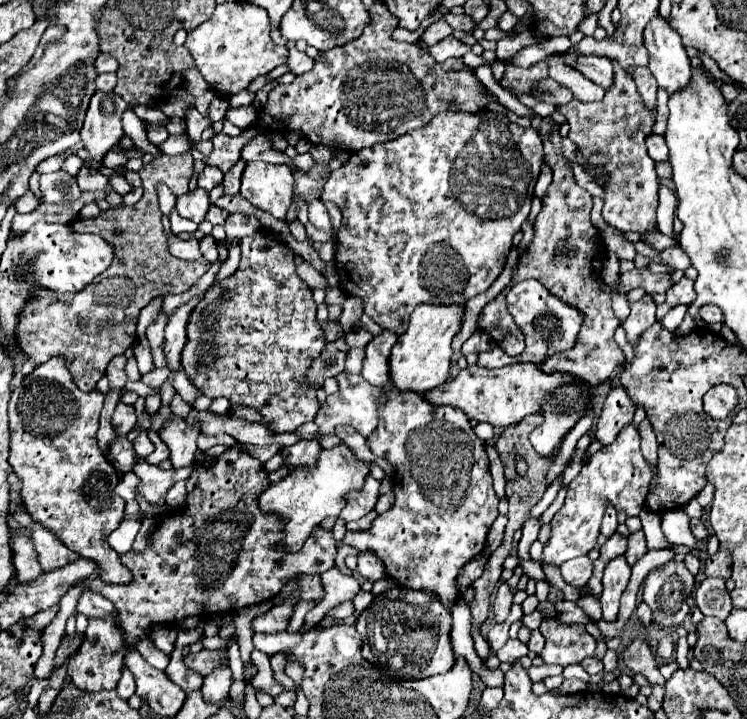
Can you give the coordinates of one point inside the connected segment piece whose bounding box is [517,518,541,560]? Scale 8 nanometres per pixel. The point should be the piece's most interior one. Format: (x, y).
(531, 528)

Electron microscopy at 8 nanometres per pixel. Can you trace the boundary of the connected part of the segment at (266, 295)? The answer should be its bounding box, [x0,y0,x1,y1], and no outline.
[181,232,327,432]

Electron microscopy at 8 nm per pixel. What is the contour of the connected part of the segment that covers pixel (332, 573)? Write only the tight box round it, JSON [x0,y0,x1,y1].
[301,566,361,634]

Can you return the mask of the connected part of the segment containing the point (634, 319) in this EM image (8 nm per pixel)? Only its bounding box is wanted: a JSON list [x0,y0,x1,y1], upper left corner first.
[623,294,657,344]

